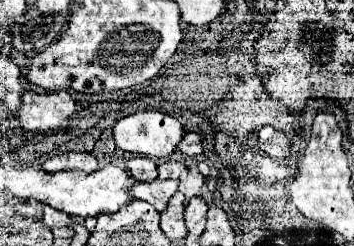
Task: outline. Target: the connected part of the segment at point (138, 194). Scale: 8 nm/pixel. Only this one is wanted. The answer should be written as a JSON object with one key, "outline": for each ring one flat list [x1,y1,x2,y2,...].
{"outline":[[155,179,151,183,137,183,133,187,131,195,135,199,151,203,157,211,163,211,175,191,177,191,177,183,173,183,173,179,165,179,165,181,163,179]]}

